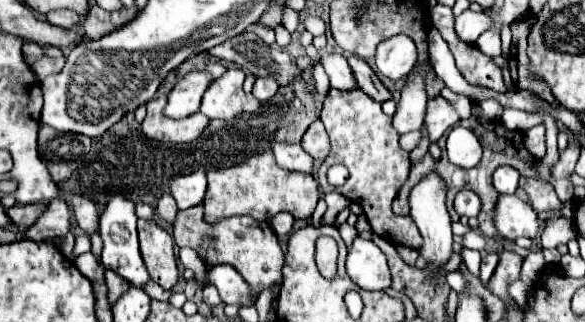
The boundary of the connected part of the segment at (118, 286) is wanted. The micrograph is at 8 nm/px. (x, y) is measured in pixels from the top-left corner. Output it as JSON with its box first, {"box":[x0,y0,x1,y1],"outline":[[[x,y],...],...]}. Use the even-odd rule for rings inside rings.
{"box":[106,269,130,305],"outline":[[[106,269],[106,285],[108,285],[108,303],[110,305],[114,305],[128,289],[130,289],[130,285],[128,285],[128,281],[124,281],[122,277],[118,277],[114,271],[110,271],[110,269]]]}

